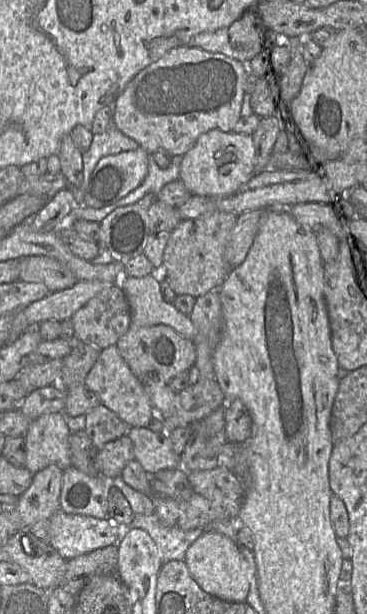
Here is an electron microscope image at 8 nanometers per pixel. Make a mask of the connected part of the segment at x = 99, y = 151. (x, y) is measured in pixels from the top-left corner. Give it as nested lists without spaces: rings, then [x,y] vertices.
[[[116,128],[107,129],[102,133],[93,133],[90,147],[82,153],[83,176],[89,178],[101,158],[138,148],[139,145],[135,140]]]

